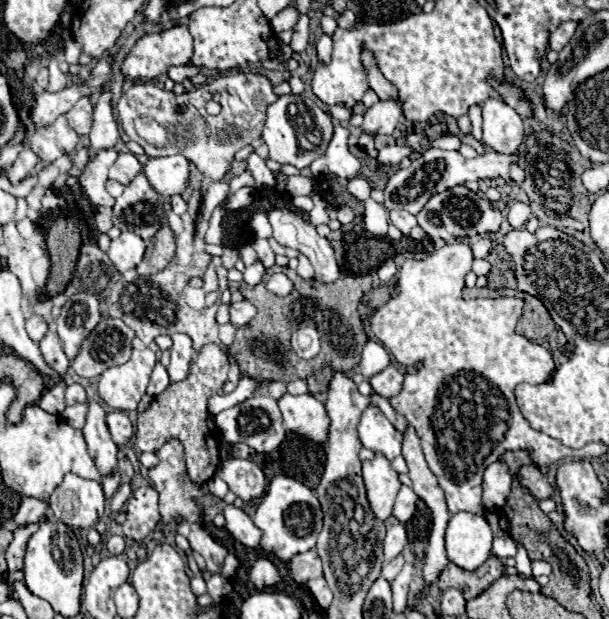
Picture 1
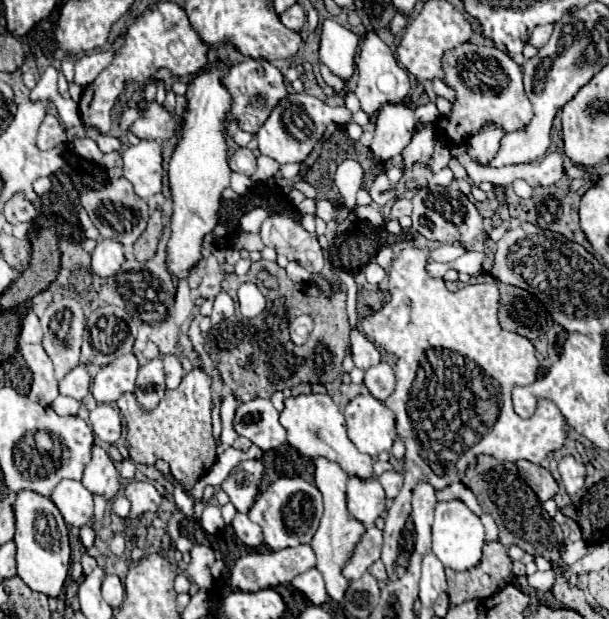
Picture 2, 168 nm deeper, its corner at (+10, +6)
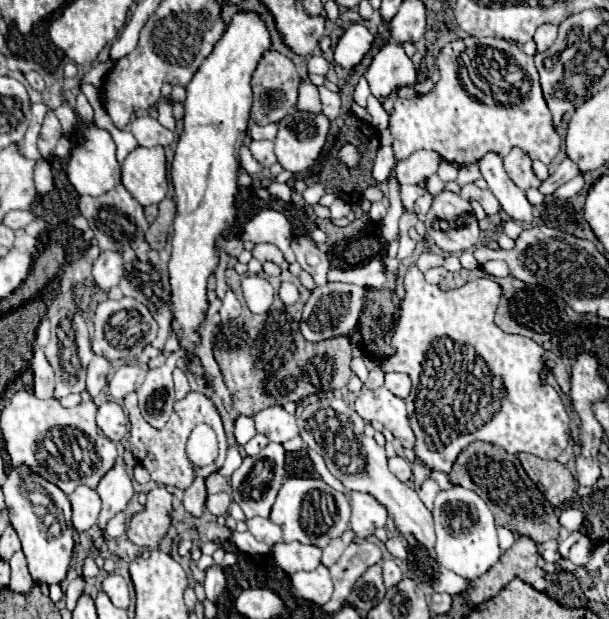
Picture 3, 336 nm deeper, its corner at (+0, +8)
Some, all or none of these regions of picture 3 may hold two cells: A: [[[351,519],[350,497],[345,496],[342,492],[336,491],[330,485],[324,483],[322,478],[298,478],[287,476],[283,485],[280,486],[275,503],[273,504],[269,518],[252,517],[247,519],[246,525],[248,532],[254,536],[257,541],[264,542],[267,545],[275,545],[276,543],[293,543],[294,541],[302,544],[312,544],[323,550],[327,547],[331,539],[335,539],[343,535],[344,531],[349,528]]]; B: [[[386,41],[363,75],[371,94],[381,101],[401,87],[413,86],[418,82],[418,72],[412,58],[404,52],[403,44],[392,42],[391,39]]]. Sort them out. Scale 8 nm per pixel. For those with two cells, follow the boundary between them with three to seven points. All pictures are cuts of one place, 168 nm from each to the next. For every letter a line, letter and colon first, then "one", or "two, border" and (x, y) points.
A: two, border (268, 518), (280, 528), (282, 541)
B: one

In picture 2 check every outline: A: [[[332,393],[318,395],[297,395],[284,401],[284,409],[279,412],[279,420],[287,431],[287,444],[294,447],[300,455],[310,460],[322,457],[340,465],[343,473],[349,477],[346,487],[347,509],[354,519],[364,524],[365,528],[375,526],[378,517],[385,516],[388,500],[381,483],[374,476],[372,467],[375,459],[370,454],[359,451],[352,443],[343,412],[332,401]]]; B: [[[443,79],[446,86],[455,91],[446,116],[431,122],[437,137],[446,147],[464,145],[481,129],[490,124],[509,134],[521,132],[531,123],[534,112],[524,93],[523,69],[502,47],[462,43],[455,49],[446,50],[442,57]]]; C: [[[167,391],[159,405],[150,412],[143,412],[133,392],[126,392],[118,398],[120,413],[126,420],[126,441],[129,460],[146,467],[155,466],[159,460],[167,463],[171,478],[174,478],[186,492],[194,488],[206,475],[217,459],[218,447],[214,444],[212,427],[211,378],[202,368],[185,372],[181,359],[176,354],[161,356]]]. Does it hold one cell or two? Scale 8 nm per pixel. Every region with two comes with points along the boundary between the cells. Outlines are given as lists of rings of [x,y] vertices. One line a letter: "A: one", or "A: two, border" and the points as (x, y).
A: two, border (375, 476), (365, 480), (352, 475), (349, 477)
B: one
C: two, border (185, 372), (176, 388), (167, 389)

